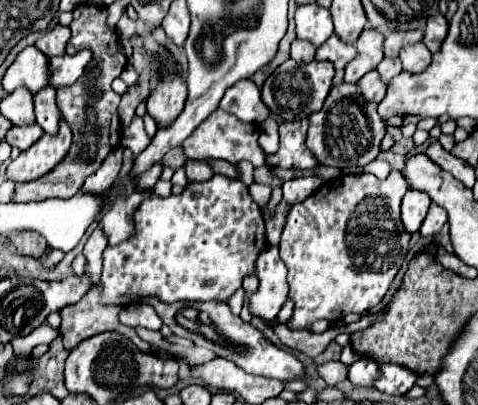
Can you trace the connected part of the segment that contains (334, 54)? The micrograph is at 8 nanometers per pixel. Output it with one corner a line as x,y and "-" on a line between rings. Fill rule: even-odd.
331,36
323,46
317,48
315,60
329,60
335,64
335,68
345,68
357,54
357,48
353,44
347,44
339,40
339,36

